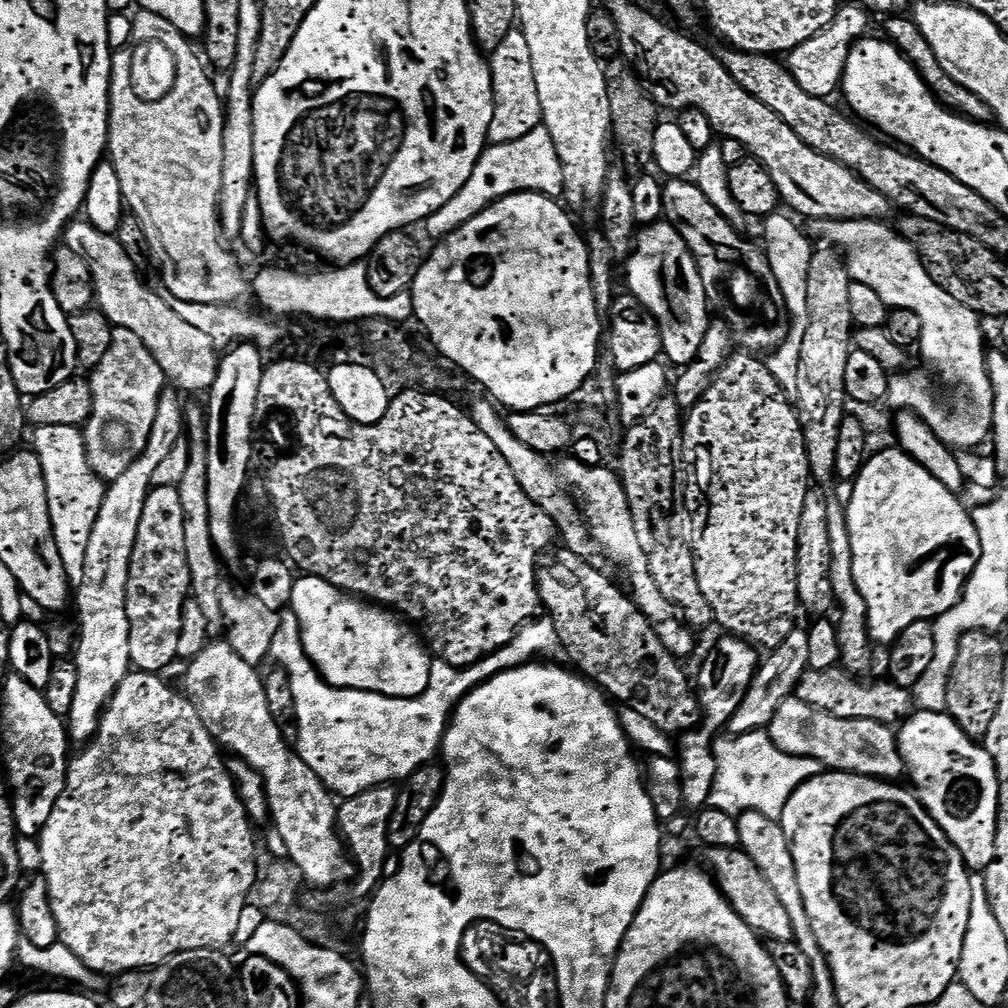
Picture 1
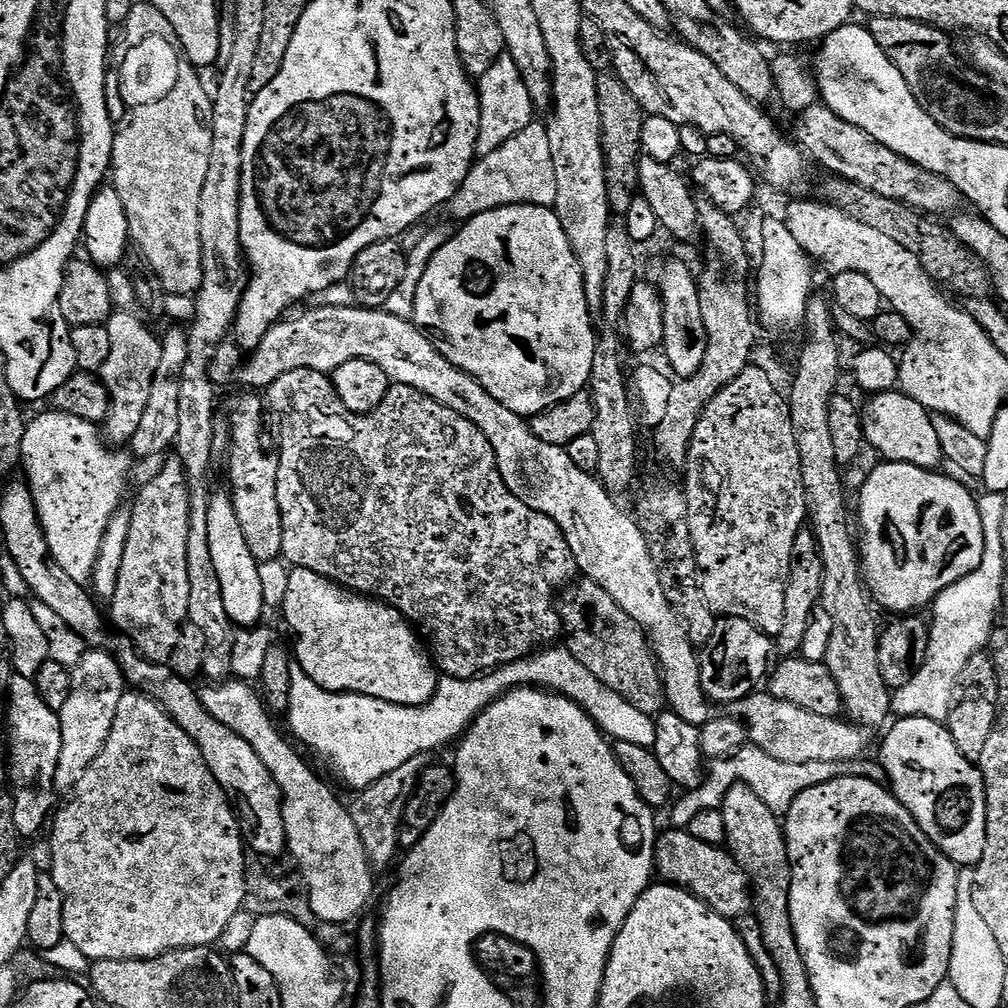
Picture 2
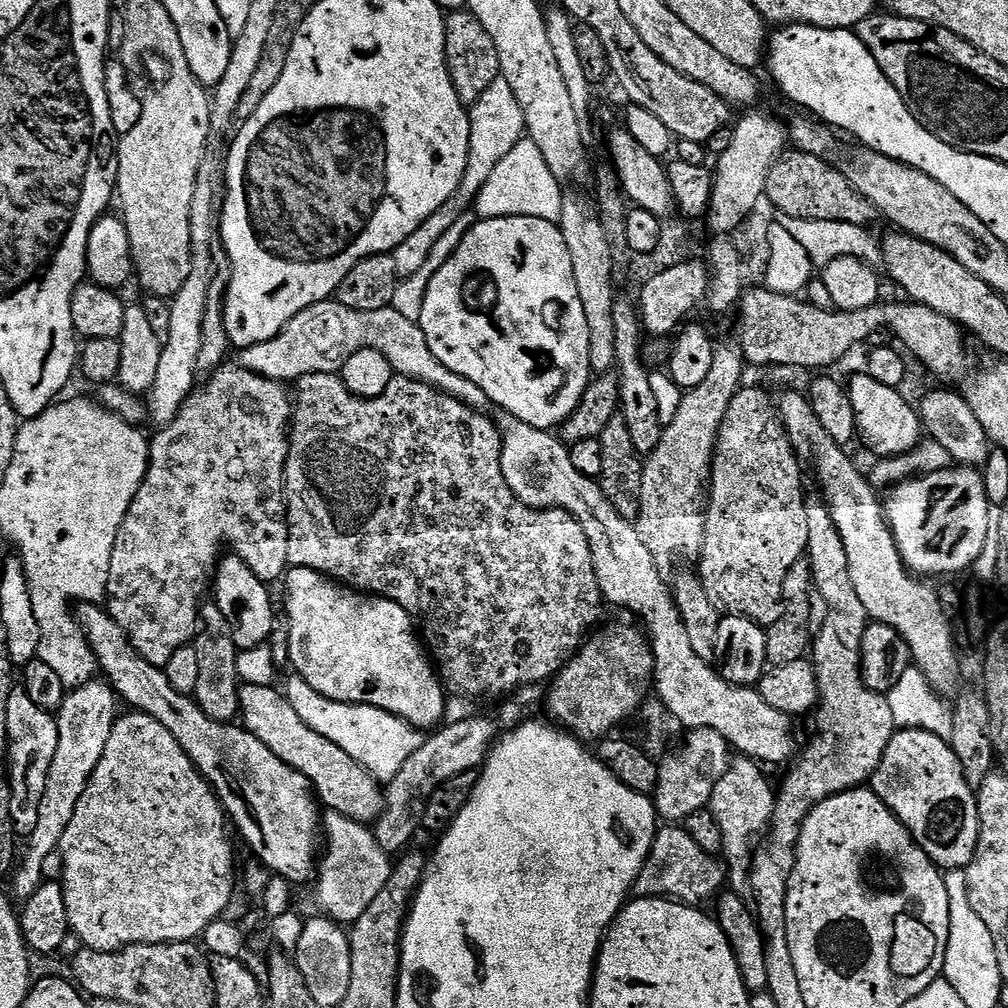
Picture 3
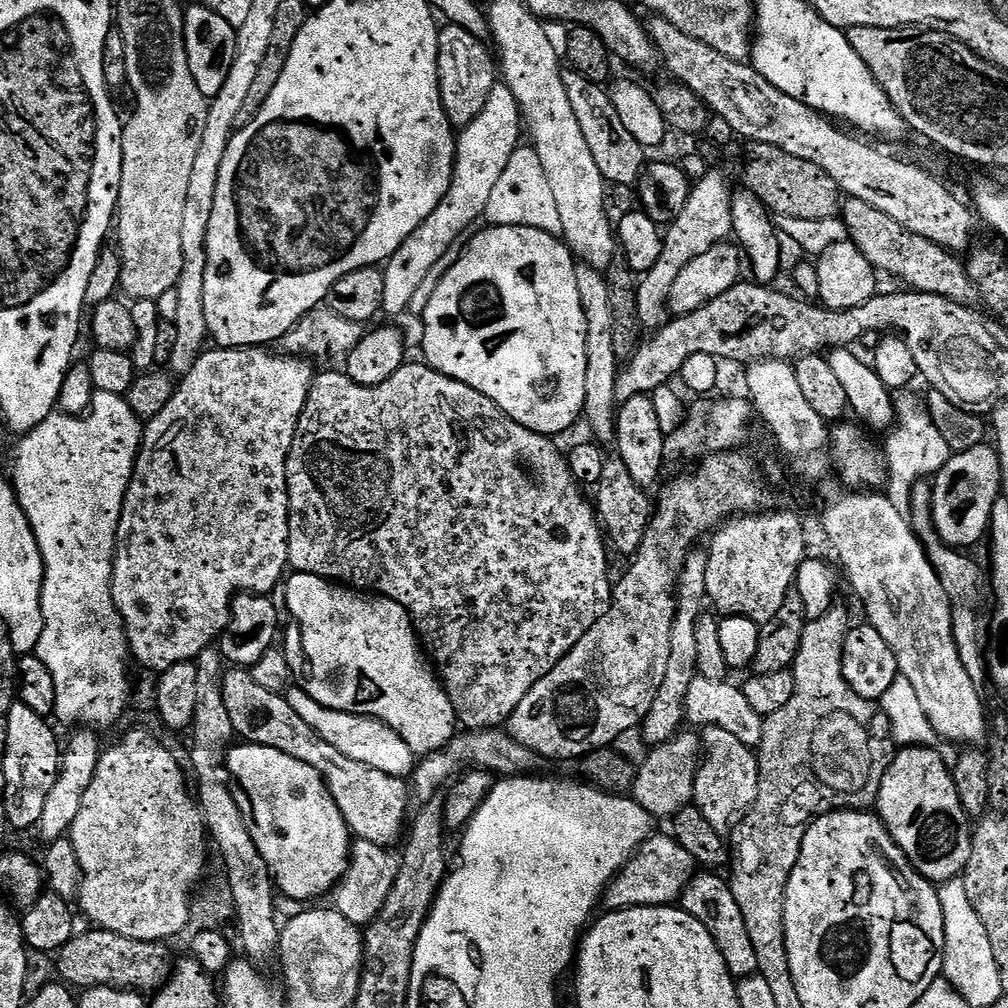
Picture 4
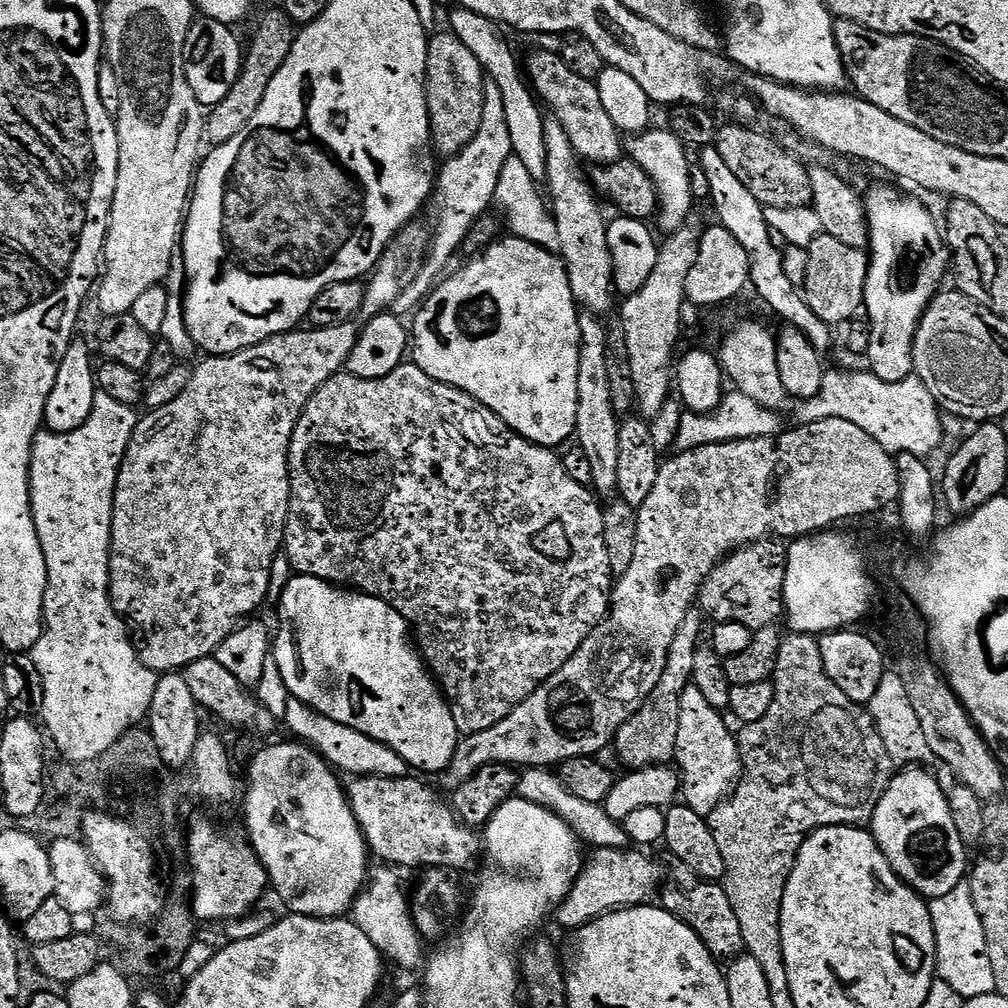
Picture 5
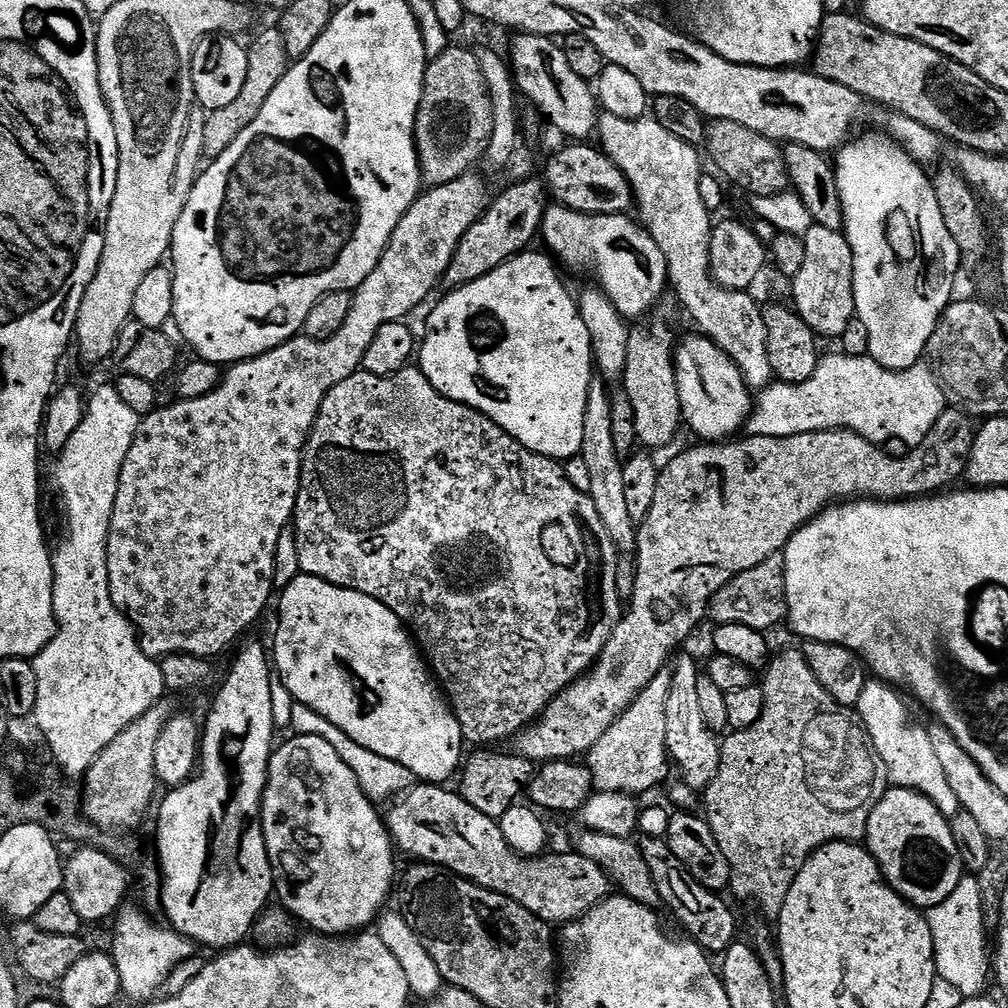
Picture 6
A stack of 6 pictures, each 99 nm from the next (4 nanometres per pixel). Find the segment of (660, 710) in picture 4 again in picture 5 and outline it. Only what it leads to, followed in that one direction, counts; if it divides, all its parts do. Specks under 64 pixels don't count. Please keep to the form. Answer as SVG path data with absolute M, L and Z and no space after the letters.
M693 608L687 612L670 644L666 667L662 672L662 678L658 680L658 685L644 700L642 707L616 732L614 749L616 748L621 762L628 767L628 770L662 766L675 757L678 738L678 702L682 690L692 681L694 654L700 647L702 622L704 623L704 616L699 609Z

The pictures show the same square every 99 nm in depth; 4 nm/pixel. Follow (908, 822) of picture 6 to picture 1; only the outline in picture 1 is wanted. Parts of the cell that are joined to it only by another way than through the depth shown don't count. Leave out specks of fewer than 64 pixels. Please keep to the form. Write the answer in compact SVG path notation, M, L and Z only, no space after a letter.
M913 711L898 728L900 753L904 759L907 779L912 779L911 787L922 806L942 826L946 838L954 842L958 854L972 870L983 870L996 857L996 823L1000 805L1000 783L994 766L994 758L985 750L983 743L977 742L963 732L962 726L947 712Z

